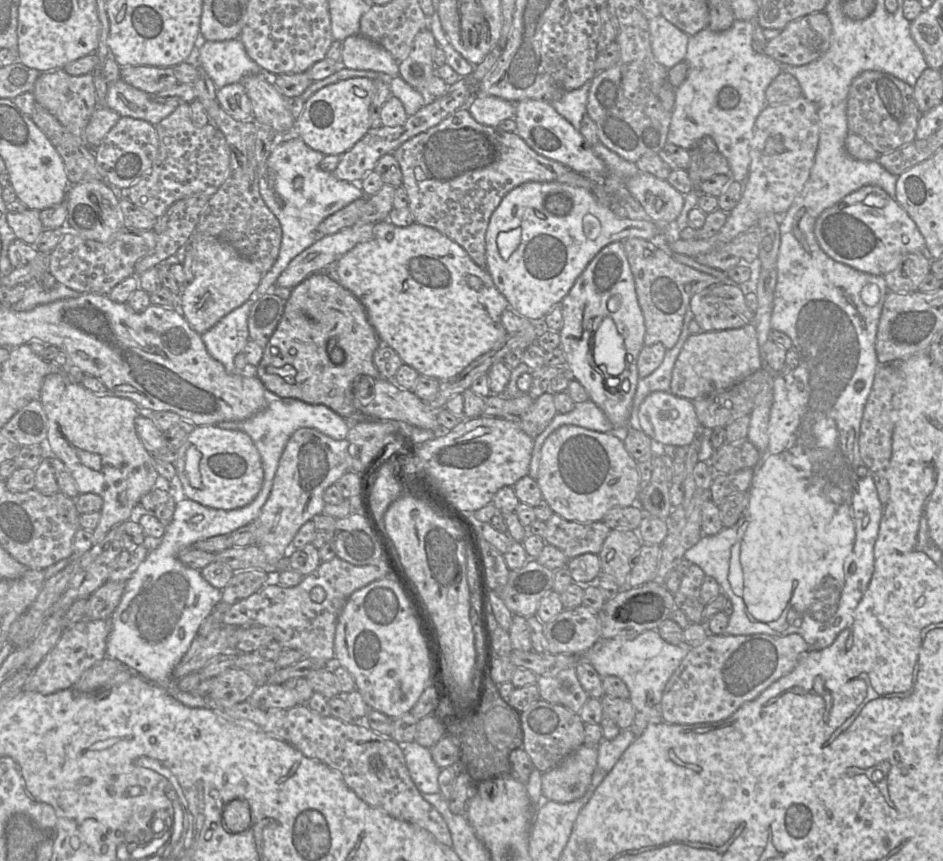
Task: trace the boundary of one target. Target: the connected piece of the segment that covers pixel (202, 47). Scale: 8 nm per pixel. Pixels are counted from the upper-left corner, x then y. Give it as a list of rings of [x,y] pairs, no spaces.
[[[200,21],[200,41],[197,47],[197,62],[205,69],[205,71],[214,81],[218,89],[232,83],[241,82],[241,80],[245,78],[247,75],[259,74],[262,72],[261,67],[253,59],[249,57],[243,42],[239,38],[225,41],[208,41],[201,39],[202,37],[201,37],[201,21]]]

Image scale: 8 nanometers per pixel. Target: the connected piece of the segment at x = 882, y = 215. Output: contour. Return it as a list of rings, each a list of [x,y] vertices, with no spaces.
[[[864,186],[824,210],[814,226],[822,250],[837,262],[858,271],[884,276],[894,270],[902,257],[925,253],[926,244],[917,225],[894,197],[878,186]]]

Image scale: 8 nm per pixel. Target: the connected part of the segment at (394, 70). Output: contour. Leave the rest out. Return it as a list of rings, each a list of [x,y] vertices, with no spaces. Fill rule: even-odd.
[[[355,34],[343,41],[342,67],[399,75],[399,62],[381,45]]]

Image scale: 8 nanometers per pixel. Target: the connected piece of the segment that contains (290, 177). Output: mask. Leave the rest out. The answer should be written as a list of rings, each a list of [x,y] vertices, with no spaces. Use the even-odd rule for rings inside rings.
[[[300,137],[277,142],[272,148],[267,167],[276,173],[275,191],[278,194],[274,194],[269,188],[264,176],[259,179],[259,191],[267,207],[280,222],[282,241],[275,264],[262,277],[257,290],[250,296],[250,300],[254,302],[276,286],[279,276],[289,263],[319,238],[317,229],[324,219],[365,196],[361,189],[361,182],[351,183],[340,180],[333,172],[321,170],[319,164],[324,156],[326,155],[309,147]],[[296,176],[301,176],[304,180],[301,189],[295,189],[293,186]],[[277,196],[281,196],[285,201],[284,207],[278,204]]]

